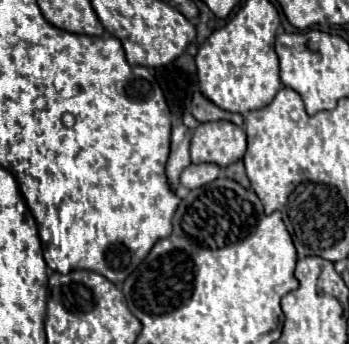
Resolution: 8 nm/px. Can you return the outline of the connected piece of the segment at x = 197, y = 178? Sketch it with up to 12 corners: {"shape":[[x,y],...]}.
{"shape":[[191,164],[181,174],[181,186],[193,190],[219,176],[215,164]]}

